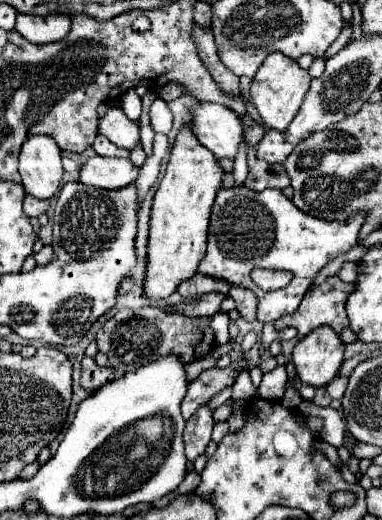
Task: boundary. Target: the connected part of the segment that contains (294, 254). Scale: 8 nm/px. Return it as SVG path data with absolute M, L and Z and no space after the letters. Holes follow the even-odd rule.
M244 185L220 189L210 215L208 249L198 265L198 273L254 291L258 297L260 321L270 323L280 317L292 315L298 309L318 271L330 259L346 253L356 245L362 223L362 213L352 215L346 221L320 221L304 215L288 197L282 195L280 189L250 191ZM256 267L288 269L294 273L294 281L284 289L264 293L250 279L250 271Z

